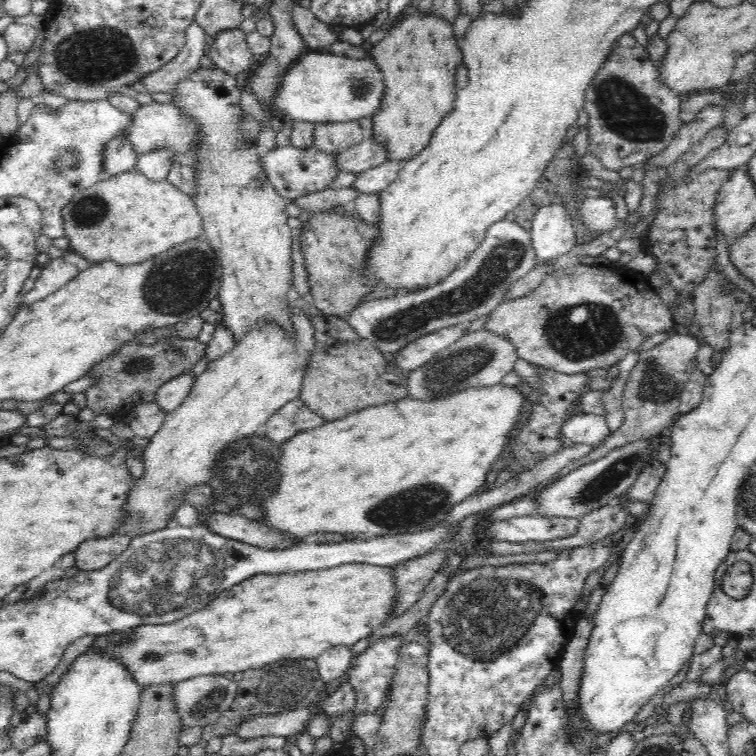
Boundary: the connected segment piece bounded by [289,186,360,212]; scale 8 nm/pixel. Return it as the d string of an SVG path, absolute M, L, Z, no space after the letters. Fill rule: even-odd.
M351 186L339 189L326 187L318 192L311 192L304 196L291 199L296 206L310 212L328 210L337 206L351 207L353 200L360 194L359 190L354 190Z

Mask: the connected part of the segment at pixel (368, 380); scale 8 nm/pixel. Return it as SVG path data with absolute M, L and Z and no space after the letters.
M324 314L310 319L315 328L316 348L312 360L308 360L299 397L312 412L326 421L335 421L368 406L406 398L407 372L389 363L381 350L360 336L348 321Z

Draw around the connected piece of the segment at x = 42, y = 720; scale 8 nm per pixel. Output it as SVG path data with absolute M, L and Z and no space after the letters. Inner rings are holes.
M35 712L30 714L30 716L26 716L22 723L16 727L10 728L8 734L11 746L17 748L20 752L28 750L27 748L30 748L33 744L45 741L45 736L47 735L47 713L39 715Z

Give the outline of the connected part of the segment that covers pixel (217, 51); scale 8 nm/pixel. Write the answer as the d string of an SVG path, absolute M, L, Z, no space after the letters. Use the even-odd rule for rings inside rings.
M227 29L217 33L210 48L209 57L216 68L228 75L246 74L255 57L247 44L247 34L239 29Z

